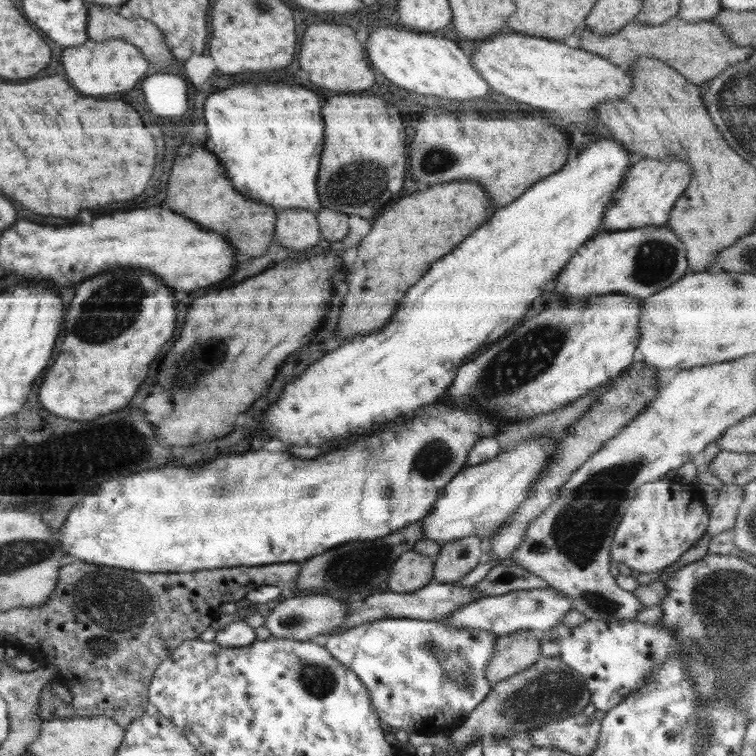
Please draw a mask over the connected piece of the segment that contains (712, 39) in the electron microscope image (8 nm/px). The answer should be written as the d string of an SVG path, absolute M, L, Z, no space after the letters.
M677 16L660 25L630 22L614 34L592 34L584 28L580 37L580 48L608 59L619 67L628 68L640 58L654 58L672 66L694 84L710 82L728 66L742 62L754 54L754 47L736 45L724 35L724 29L712 21L686 22Z

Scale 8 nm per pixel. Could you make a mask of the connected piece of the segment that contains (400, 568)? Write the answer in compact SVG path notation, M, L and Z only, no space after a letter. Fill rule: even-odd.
M414 550L401 554L391 569L390 591L410 593L418 591L433 581L435 561Z

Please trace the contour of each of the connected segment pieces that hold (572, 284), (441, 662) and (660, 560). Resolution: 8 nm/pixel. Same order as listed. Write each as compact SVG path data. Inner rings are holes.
M654 225L637 226L632 229L608 232L608 234L596 236L594 240L588 240L570 258L556 280L554 298L560 296L563 298L592 298L592 296L602 294L624 294L643 299L674 284L686 275L687 266L686 248L682 245L680 238L665 225L659 227Z
M386 618L356 626L343 633L332 634L325 644L326 650L336 661L353 670L370 693L372 707L387 730L403 730L431 735L443 734L458 728L490 692L492 686L486 680L485 671L498 636L471 629L444 627L436 621L412 618Z
M658 479L643 484L628 505L622 520L616 527L612 544L610 545L610 558L613 565L625 564L628 568L648 574L658 572L673 562L679 560L689 548L696 545L705 534L709 523L708 509L701 503L701 498L694 494L694 488L683 484L678 479Z

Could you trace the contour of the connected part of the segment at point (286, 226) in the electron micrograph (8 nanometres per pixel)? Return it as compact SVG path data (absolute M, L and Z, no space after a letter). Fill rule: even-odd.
M302 208L277 211L275 238L280 245L289 249L291 255L302 254L312 249L323 239L317 213Z

